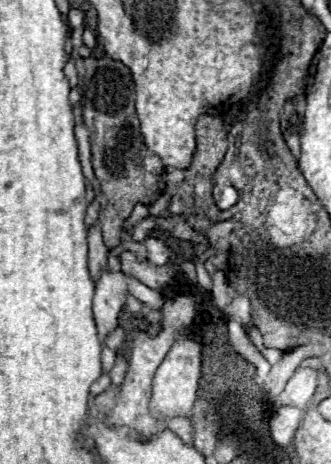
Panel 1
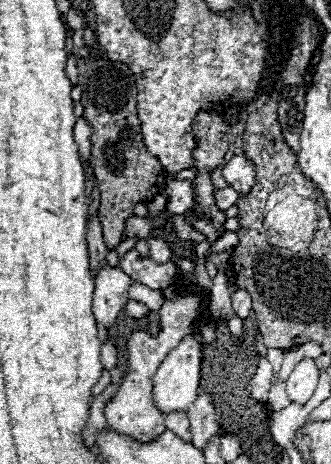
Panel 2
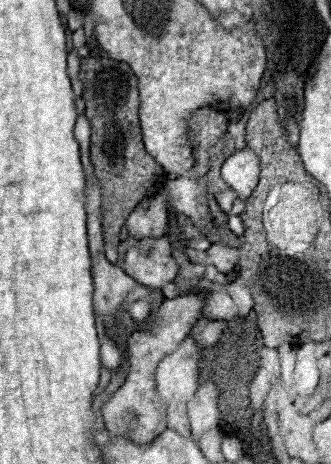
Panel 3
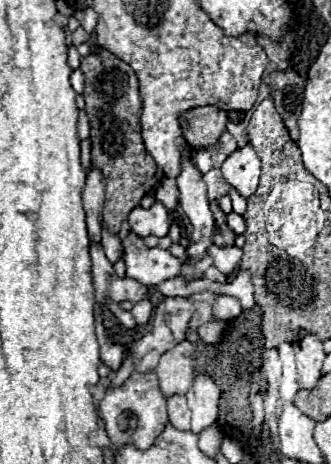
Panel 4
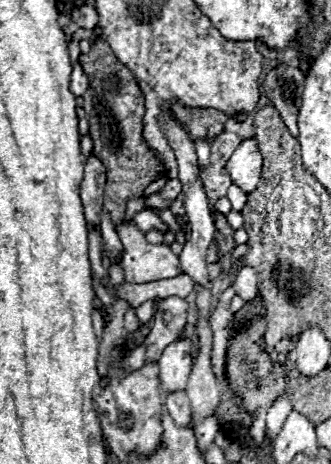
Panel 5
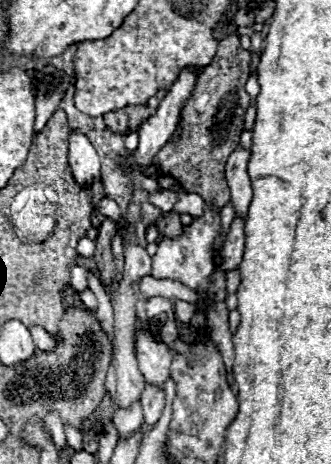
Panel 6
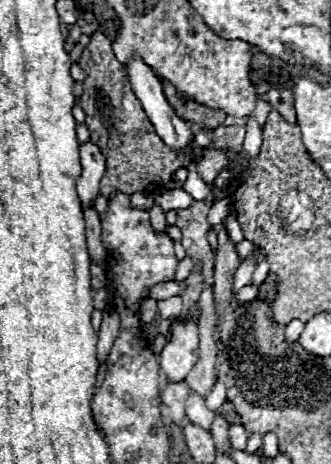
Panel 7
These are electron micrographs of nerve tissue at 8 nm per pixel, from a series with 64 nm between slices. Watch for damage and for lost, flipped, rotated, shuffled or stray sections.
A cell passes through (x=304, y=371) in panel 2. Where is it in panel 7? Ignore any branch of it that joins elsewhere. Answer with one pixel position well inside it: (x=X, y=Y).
(x=319, y=337)

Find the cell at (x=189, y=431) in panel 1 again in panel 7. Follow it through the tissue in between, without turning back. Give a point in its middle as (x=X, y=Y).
(x=175, y=396)

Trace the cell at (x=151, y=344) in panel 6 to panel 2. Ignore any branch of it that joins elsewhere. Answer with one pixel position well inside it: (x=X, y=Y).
(x=177, y=382)

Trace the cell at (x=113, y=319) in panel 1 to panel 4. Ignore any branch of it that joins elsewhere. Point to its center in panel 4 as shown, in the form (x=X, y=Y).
(x=110, y=287)

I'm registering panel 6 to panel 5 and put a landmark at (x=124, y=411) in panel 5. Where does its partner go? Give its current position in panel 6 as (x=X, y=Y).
(x=206, y=411)

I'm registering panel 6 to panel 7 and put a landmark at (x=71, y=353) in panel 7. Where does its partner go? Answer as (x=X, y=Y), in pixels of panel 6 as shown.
(x=259, y=353)

